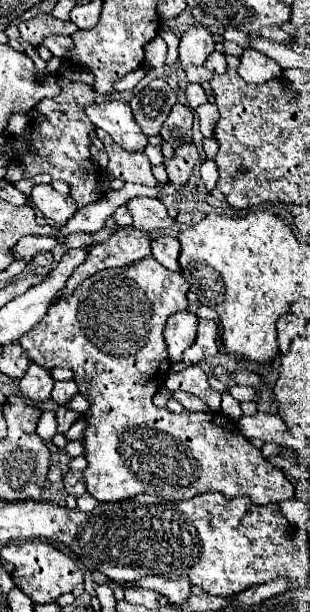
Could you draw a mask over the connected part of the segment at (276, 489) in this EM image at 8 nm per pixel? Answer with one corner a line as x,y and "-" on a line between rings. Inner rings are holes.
144,257
140,261
134,261
134,265
124,265
120,269
112,269
112,271
98,271
94,275
90,275
86,281
82,281
82,285
78,285
78,289
70,295
64,295
62,299
58,299
58,303
54,303
48,313
44,315
44,319
30,331
26,331
18,343
22,345
22,349
28,353
30,361
38,363
38,365
46,365
46,369
54,369
54,367
70,367
74,371
74,381
78,383
80,387
80,393
92,403
88,415
88,429
84,433
84,455
88,459
88,467
84,471
86,475
86,489
88,493
100,501
100,503
110,503
110,501
122,501
122,499
130,499
134,495
140,495
140,493
148,493
148,495
158,495
158,497
164,497
164,499
172,499
172,501
180,501
180,499
190,499
194,495
202,495
202,493
208,493
208,491
216,491
216,493
222,493
224,497
248,497
254,505
266,505
266,503
280,503
280,501
286,501
290,497
294,497
294,485
284,477
284,473
280,469
274,469
260,453
260,449
252,447
250,441
240,433
238,425
232,423
230,417
218,413
218,411
193,412
184,409
180,413
170,412
168,409
158,409
154,403
152,403
152,397
156,395
156,391
164,385
166,381
166,375
170,371
170,359
168,359
168,353
166,353
166,343
164,343
164,337
162,337
162,329
164,329
164,323
166,319
176,313
176,311
184,311
188,307
188,299
186,299
186,293
188,293
188,285
184,281
184,277
176,271
168,271
166,267
162,267
154,257

